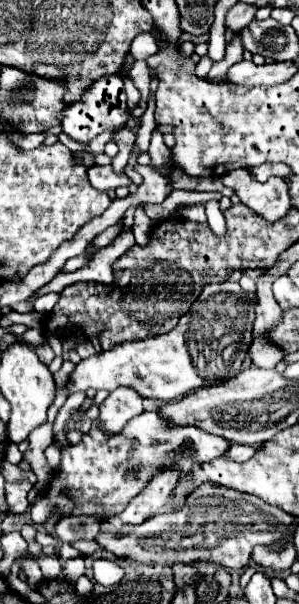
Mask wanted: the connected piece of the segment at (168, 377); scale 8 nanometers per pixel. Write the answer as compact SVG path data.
M179 321L179 325L165 335L141 341L125 341L113 347L111 351L101 351L85 361L79 361L65 383L65 391L67 393L87 391L87 389L115 391L117 387L129 387L135 389L143 399L157 399L161 403L179 401L187 393L200 389L206 384L207 377L200 377L199 367L195 369L195 365L199 365L195 363L199 359L197 357L199 339L197 341L193 339L193 345L195 345L195 359L187 345L187 327L181 327Z

